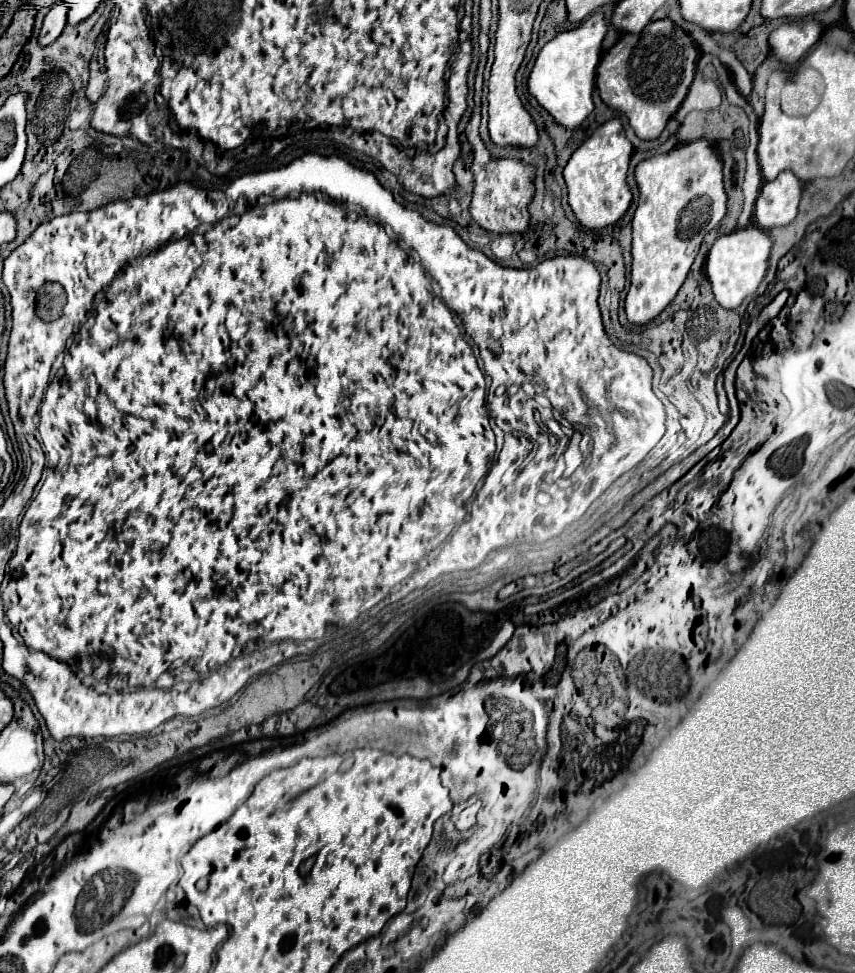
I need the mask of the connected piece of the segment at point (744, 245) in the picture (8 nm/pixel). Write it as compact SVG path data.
M745 227L729 235L721 235L713 243L705 263L705 275L711 283L715 301L725 309L737 309L741 301L747 295L755 293L759 283L763 281L769 263L769 253L771 253L771 237L767 231L759 227Z

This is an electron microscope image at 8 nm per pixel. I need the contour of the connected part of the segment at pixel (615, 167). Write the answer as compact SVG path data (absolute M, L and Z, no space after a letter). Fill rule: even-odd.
M609 119L599 125L589 139L585 139L579 149L571 155L563 169L563 177L569 189L569 205L587 229L603 229L619 221L631 205L631 191L625 181L633 145L625 135L619 119Z

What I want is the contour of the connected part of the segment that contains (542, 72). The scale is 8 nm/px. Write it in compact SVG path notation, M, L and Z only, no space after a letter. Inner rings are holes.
M601 13L591 15L583 25L571 31L563 31L553 37L537 55L535 65L529 73L529 93L547 109L555 123L565 129L579 127L587 115L593 111L593 87L595 71L601 59L601 43L605 39L607 27Z

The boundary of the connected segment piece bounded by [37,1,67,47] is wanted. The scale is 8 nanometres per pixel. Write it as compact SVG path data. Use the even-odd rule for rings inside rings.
M63 1L55 3L49 13L45 15L45 21L43 21L43 27L41 27L41 33L37 37L39 45L41 47L47 47L49 43L53 43L61 31L63 31L63 23L67 23L67 5Z

